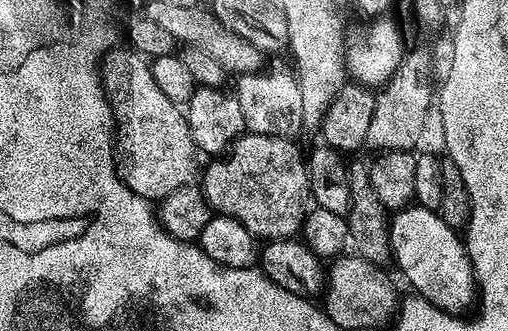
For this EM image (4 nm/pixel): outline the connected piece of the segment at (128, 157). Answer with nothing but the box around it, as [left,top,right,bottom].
[100,46,198,202]

